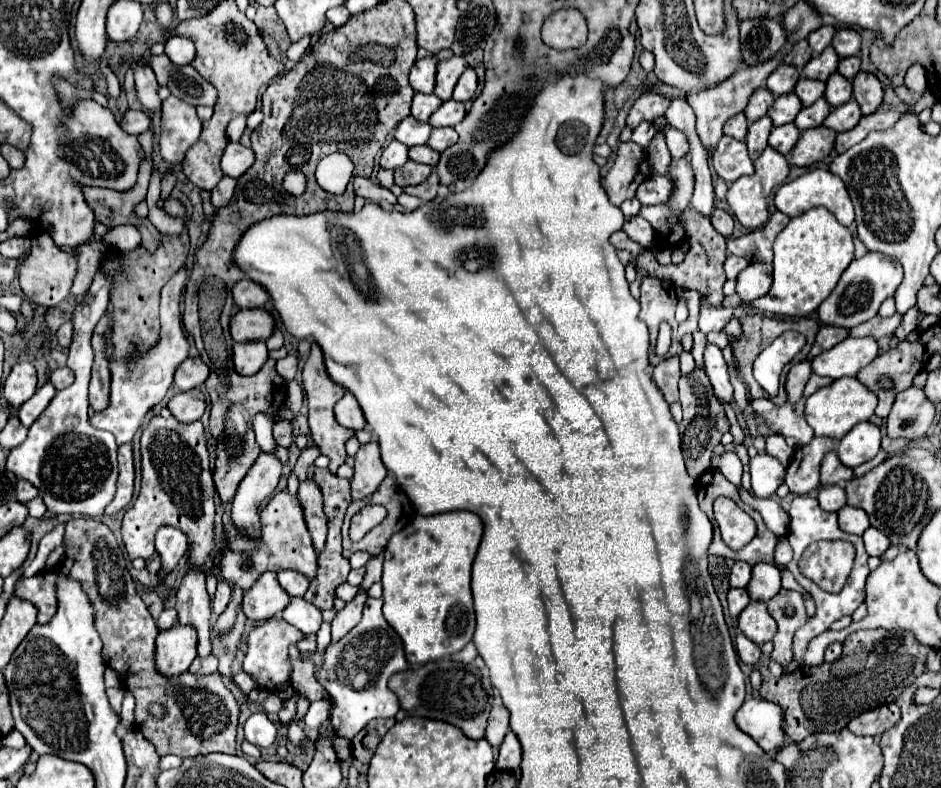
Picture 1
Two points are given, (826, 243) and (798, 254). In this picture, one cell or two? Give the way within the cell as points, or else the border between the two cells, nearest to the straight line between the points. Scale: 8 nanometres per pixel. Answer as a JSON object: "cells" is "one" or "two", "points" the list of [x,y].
{"cells":"one","points":[[813,253]]}

